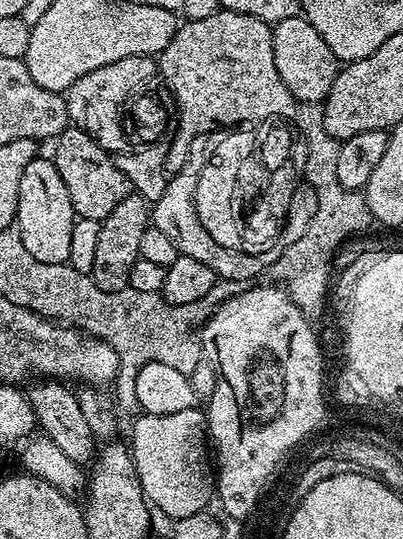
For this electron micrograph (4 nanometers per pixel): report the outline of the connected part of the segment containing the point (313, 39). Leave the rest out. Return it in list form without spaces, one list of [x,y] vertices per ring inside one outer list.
[[[304,16],[280,20],[273,23],[274,39],[272,48],[276,56],[276,72],[298,104],[321,104],[326,101],[340,69],[337,56],[324,44],[324,36]]]

